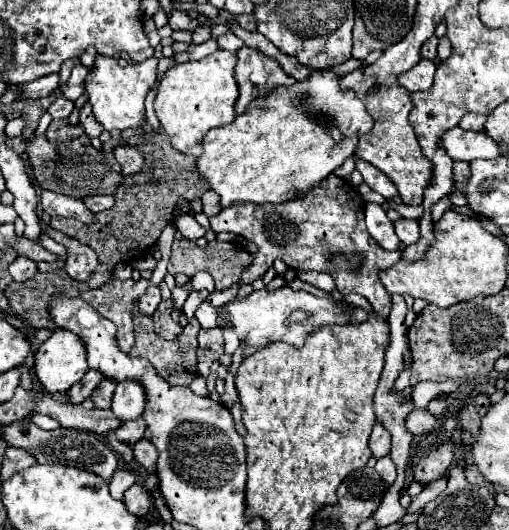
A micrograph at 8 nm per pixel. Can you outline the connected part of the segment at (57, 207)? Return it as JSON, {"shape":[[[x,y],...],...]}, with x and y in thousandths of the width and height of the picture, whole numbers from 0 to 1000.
{"shape":[[[86,360],[79,383],[83,383],[86,402],[94,402],[102,409],[110,409],[110,406],[114,409],[145,409],[145,413],[173,421],[173,425],[189,421],[189,406],[157,375],[114,368],[114,364],[102,364],[102,360]]]}

